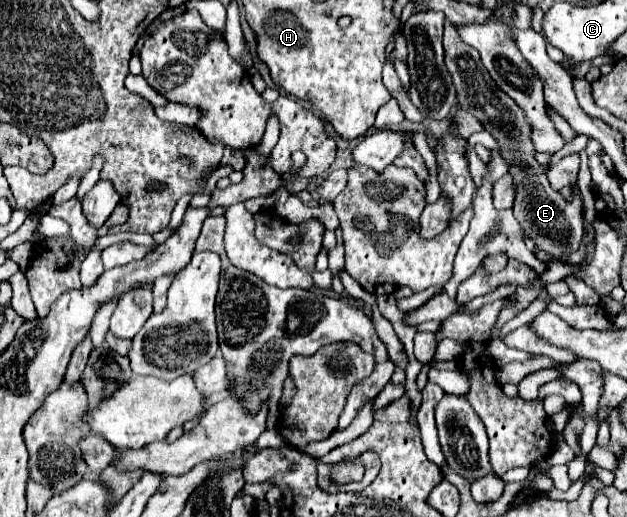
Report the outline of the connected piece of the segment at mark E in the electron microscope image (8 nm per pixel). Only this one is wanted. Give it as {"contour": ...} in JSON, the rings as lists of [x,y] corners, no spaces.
{"contour":[[[445,21],[443,45],[445,45],[445,63],[457,87],[459,107],[475,115],[485,125],[485,129],[497,139],[503,159],[511,163],[509,173],[515,177],[515,189],[517,189],[515,205],[513,205],[515,219],[521,223],[523,231],[527,231],[529,239],[535,245],[543,245],[543,249],[547,249],[549,253],[567,253],[571,249],[577,249],[583,237],[581,195],[575,193],[575,201],[567,205],[567,201],[559,197],[559,191],[551,189],[545,175],[547,167],[539,165],[533,159],[535,149],[531,145],[527,119],[523,117],[523,113],[519,113],[519,107],[515,107],[515,103],[489,79],[487,69],[483,69],[483,63],[479,61],[479,53],[471,45],[461,41],[457,27],[451,21]]]}

